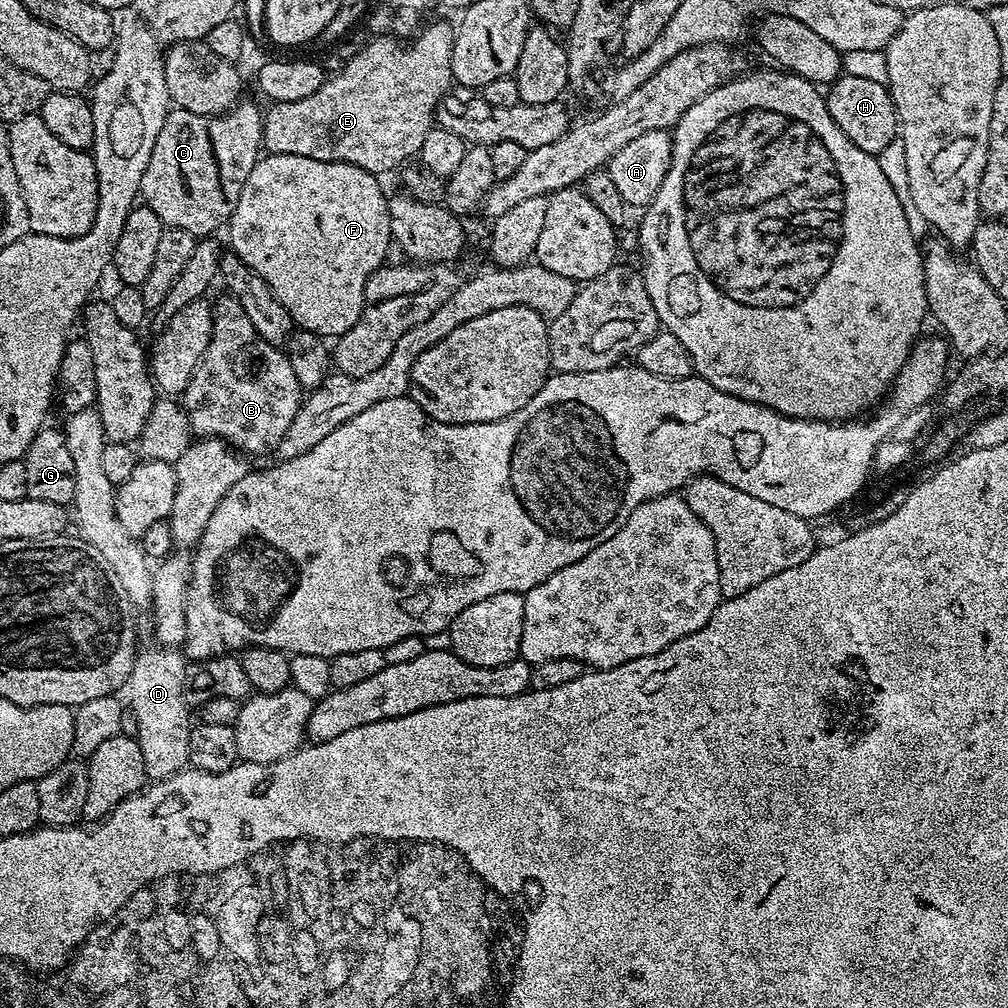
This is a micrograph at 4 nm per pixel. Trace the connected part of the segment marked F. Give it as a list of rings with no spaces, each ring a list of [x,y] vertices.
[[[294,154],[261,155],[254,170],[250,170],[250,178],[246,178],[246,186],[242,186],[242,194],[238,194],[238,206],[234,206],[232,217],[228,219],[226,225],[228,240],[232,243],[230,252],[231,255],[242,258],[242,262],[246,266],[250,266],[250,270],[254,270],[254,274],[258,274],[258,278],[262,278],[262,282],[266,282],[266,286],[270,286],[274,298],[278,298],[278,302],[282,302],[282,306],[290,314],[293,325],[297,329],[313,332],[325,338],[338,338],[342,334],[346,334],[346,330],[350,330],[350,326],[354,326],[354,322],[358,322],[358,318],[364,313],[366,282],[389,259],[389,257],[387,258],[388,247],[393,247],[394,244],[388,213],[389,197],[384,196],[384,192],[376,180],[379,179],[373,173],[353,164],[302,158]]]

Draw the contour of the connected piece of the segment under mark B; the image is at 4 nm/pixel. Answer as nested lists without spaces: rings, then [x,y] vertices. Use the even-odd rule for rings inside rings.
[[[224,294],[220,301],[212,304],[210,346],[206,346],[202,362],[198,362],[182,393],[182,403],[197,437],[223,440],[237,452],[249,457],[264,456],[267,452],[275,453],[286,430],[290,430],[290,422],[294,422],[294,414],[298,414],[302,403],[302,389],[298,378],[294,378],[294,370],[287,355],[261,338],[258,330],[254,330],[254,325],[250,323],[250,318],[246,318],[246,310],[242,310],[240,303],[230,294]]]

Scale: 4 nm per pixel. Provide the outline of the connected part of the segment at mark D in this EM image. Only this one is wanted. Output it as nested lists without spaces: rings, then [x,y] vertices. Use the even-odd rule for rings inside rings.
[[[156,646],[160,648],[148,648],[137,651],[136,661],[128,675],[128,681],[123,686],[126,696],[126,708],[134,721],[134,735],[138,746],[142,746],[142,762],[146,766],[148,780],[155,782],[165,780],[167,776],[173,776],[175,772],[183,772],[189,767],[188,755],[190,754],[190,734],[193,725],[188,724],[188,711],[190,705],[186,699],[186,685],[184,682],[184,670],[186,660],[179,651],[172,646]]]

